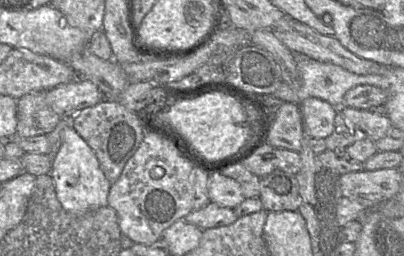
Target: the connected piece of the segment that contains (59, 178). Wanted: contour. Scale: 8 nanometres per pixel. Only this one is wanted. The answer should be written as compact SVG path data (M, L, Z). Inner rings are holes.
M69 124L61 135L61 146L52 159L50 175L62 207L70 213L84 213L108 205L111 182L103 173L98 159L76 130Z

